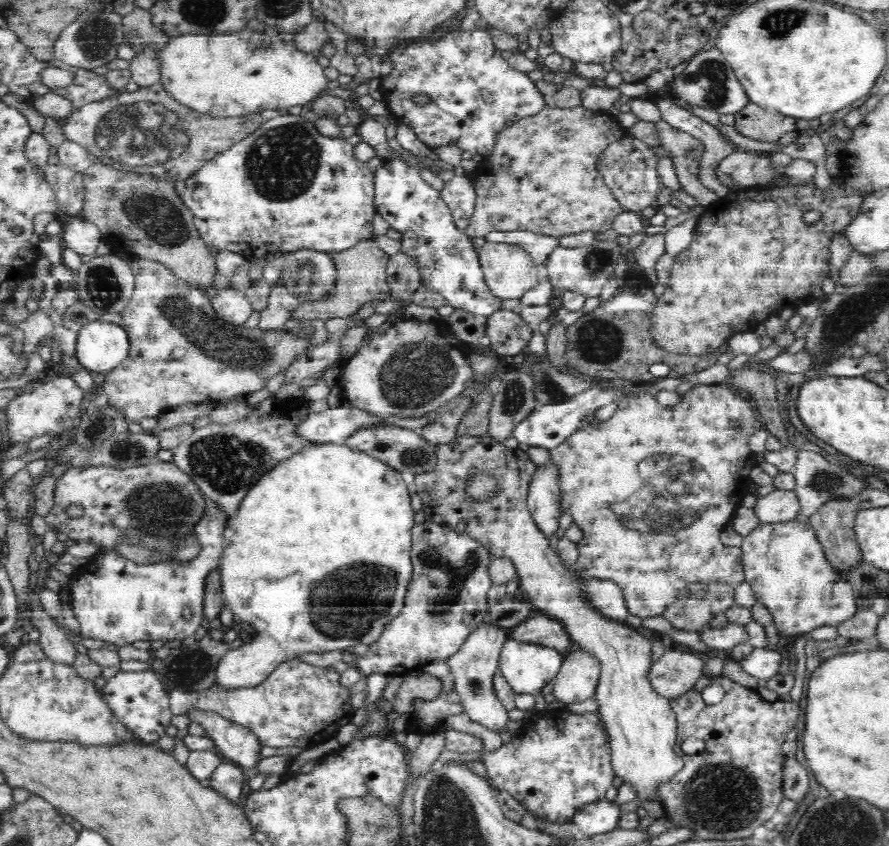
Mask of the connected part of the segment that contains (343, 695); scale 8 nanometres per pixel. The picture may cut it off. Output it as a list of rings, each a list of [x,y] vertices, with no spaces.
[[[292,657],[279,664],[256,687],[224,691],[224,688],[215,685],[198,693],[171,691],[170,711],[176,716],[187,716],[191,711],[214,712],[252,731],[262,747],[310,748],[312,740],[315,747],[324,744],[329,738],[335,738],[342,726],[352,723],[355,709],[350,705],[350,687],[342,687],[339,677],[335,667],[312,666]]]

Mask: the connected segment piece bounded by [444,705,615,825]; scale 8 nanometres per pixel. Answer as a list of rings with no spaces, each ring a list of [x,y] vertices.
[[[563,705],[562,708],[550,712],[545,710],[536,720],[524,719],[516,738],[512,738],[511,742],[503,744],[496,751],[484,752],[484,741],[464,731],[444,730],[444,751],[483,752],[480,760],[488,773],[490,786],[494,785],[497,789],[508,792],[536,818],[563,825],[564,822],[571,823],[583,805],[604,800],[606,791],[613,785],[615,771],[611,765],[612,750],[608,742],[608,733],[604,733],[604,730],[604,721],[600,720],[600,714],[596,714],[596,710],[584,710],[584,714],[580,714],[580,710],[572,710],[572,706]]]

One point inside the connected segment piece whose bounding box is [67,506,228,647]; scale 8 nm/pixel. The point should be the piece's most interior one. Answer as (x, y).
(115, 600)

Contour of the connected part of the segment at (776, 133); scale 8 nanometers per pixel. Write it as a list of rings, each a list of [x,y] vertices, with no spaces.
[[[749,101],[742,110],[738,110],[735,116],[734,128],[744,136],[760,140],[762,142],[774,142],[788,132],[795,130],[797,118],[784,116],[774,110],[764,110]]]

